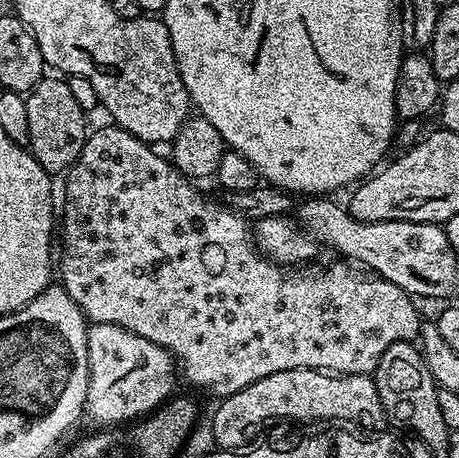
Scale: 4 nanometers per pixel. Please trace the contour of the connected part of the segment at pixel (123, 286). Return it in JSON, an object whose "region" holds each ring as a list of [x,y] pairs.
{"region":[[[107,125],[108,127],[100,127],[91,132],[88,138],[84,141],[84,148],[76,162],[68,168],[66,178],[68,180],[64,183],[64,252],[59,252],[58,255],[58,279],[62,284],[65,293],[72,298],[78,305],[78,309],[82,309],[84,318],[88,320],[89,324],[94,323],[109,323],[110,325],[118,325],[125,327],[127,331],[138,333],[138,337],[146,337],[146,341],[154,341],[154,345],[158,345],[162,349],[166,349],[169,355],[172,356],[175,366],[184,374],[184,379],[192,387],[197,387],[200,391],[205,391],[208,395],[216,395],[215,397],[223,397],[226,395],[233,395],[242,389],[246,389],[246,385],[254,385],[254,381],[262,381],[262,377],[270,377],[270,373],[282,373],[286,369],[298,369],[305,367],[311,371],[327,371],[337,375],[368,375],[375,372],[378,361],[382,357],[382,353],[386,353],[386,349],[390,349],[392,343],[397,343],[403,339],[412,341],[420,334],[420,325],[422,316],[416,312],[413,296],[407,295],[402,289],[398,289],[398,285],[394,285],[390,281],[380,278],[375,273],[369,273],[367,270],[361,269],[356,265],[349,265],[344,261],[336,261],[340,263],[332,263],[329,267],[324,267],[321,271],[304,271],[308,269],[285,269],[281,264],[273,263],[271,259],[261,255],[254,242],[254,231],[250,226],[249,220],[244,219],[237,211],[231,211],[224,206],[223,202],[212,199],[207,199],[202,192],[199,191],[197,184],[184,176],[171,158],[159,155],[159,150],[153,149],[149,144],[143,143],[138,137],[134,137],[129,131],[123,131],[121,127],[115,125]]]}

